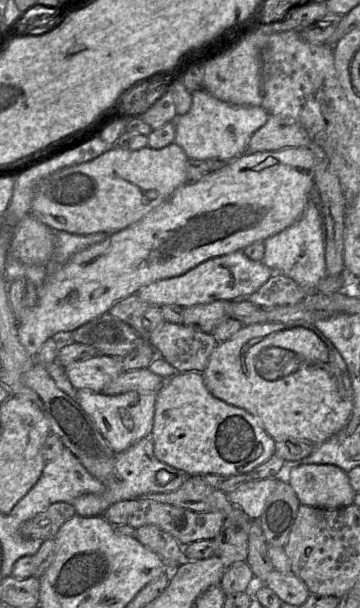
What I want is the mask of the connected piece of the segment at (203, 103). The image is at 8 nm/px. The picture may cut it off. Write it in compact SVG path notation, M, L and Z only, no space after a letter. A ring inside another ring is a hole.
M203 89L191 93L192 104L184 115L173 120L175 138L190 159L231 161L247 151L251 136L267 122L269 114L260 106L235 106L223 102Z

